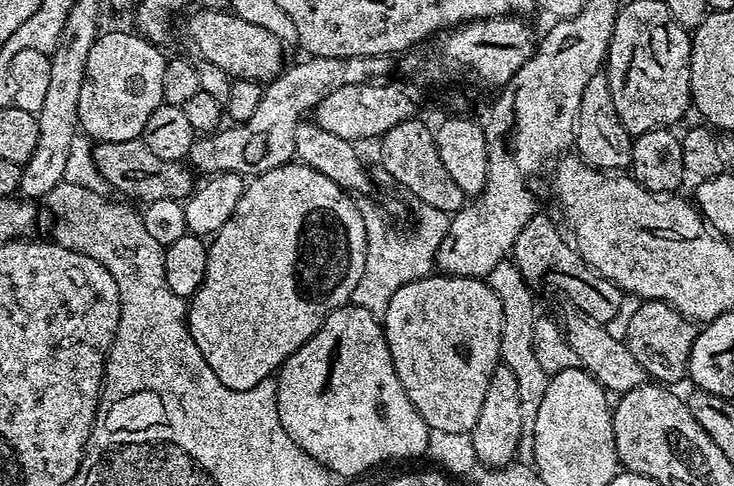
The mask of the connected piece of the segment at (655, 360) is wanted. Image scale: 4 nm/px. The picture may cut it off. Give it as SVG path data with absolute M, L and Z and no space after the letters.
M646 300L637 303L630 318L630 326L626 326L624 343L653 381L665 386L676 386L680 379L683 381L687 377L690 350L696 341L697 331L697 325L693 321L666 302Z

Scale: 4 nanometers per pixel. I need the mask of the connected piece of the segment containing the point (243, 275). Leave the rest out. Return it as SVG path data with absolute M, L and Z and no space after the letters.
M299 162L283 164L274 170L266 170L266 174L253 176L247 181L245 192L234 209L234 214L221 229L216 231L208 244L208 261L206 262L206 278L200 289L193 294L188 304L188 329L198 346L202 350L202 358L218 374L218 382L222 386L230 386L230 390L250 390L258 386L258 382L269 379L279 373L280 368L293 356L300 347L326 322L326 318L334 310L343 308L351 301L354 290L362 278L362 270L366 266L366 226L360 213L360 204L357 203L343 188L339 188L326 174L317 168L311 168Z

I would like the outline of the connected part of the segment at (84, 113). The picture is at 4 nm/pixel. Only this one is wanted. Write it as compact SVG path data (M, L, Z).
M132 30L97 35L94 46L90 46L90 58L86 60L86 78L82 82L82 95L78 98L80 128L93 141L126 142L143 137L146 122L150 122L150 114L154 114L154 110L158 110L164 103L162 78L166 56L160 52L163 51L157 45Z

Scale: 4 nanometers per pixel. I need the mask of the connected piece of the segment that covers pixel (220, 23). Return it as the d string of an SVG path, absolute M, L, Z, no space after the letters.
M200 8L188 20L188 36L194 47L200 51L200 60L218 66L230 78L267 82L275 80L286 67L284 60L285 45L279 38L246 22L231 10L219 12L209 8Z

